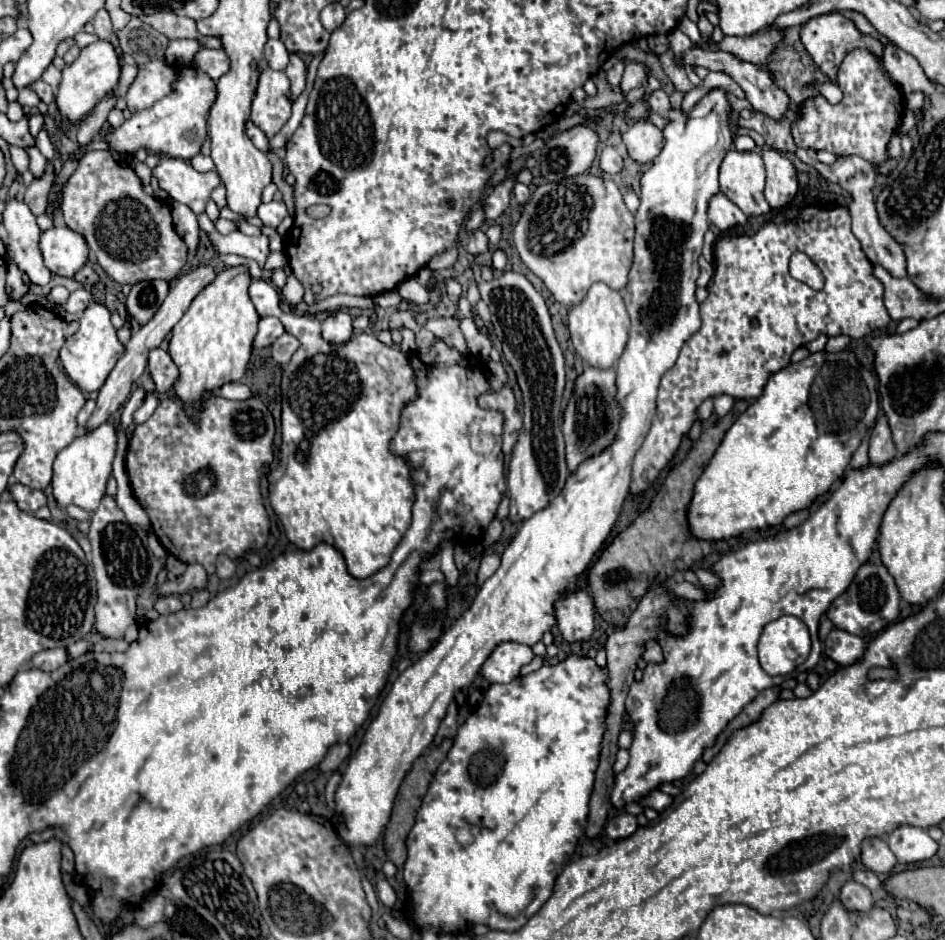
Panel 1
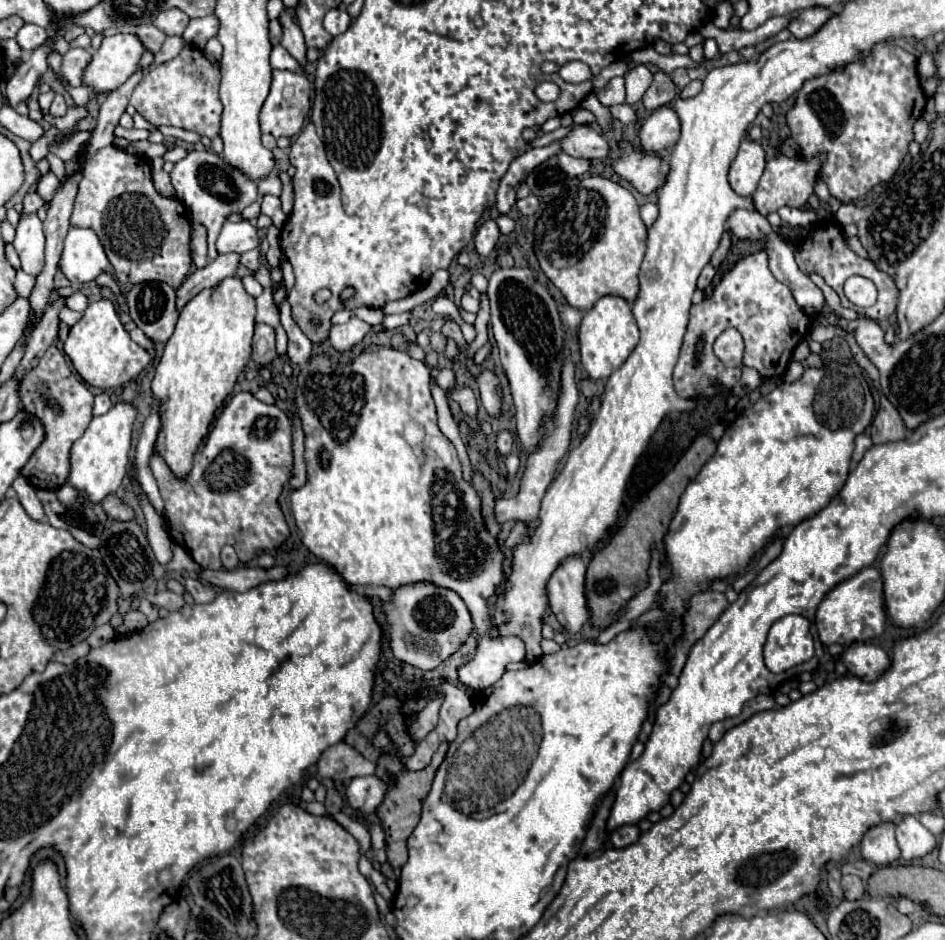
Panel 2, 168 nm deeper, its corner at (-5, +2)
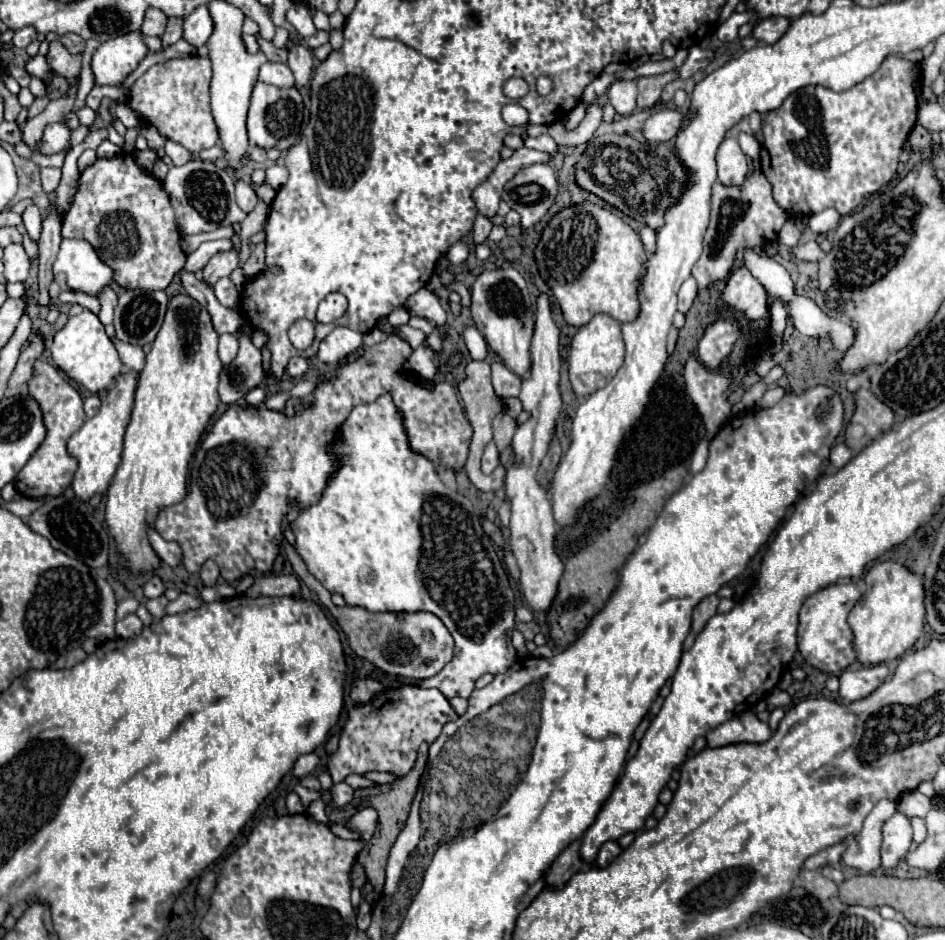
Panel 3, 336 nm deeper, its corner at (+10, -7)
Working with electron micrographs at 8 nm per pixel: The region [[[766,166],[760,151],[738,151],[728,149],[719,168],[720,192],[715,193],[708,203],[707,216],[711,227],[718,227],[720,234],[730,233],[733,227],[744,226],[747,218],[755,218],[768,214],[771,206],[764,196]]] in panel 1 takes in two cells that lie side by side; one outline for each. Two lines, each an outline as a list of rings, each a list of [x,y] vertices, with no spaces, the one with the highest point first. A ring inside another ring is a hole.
[[[736,148],[728,149],[724,160],[719,168],[719,186],[726,198],[747,216],[747,218],[755,218],[768,214],[771,206],[764,196],[764,188],[766,181],[766,166],[760,151],[738,151]]]
[[[722,192],[715,193],[708,203],[707,216],[711,227],[718,227],[720,234],[730,233],[733,227],[744,226],[747,216]]]

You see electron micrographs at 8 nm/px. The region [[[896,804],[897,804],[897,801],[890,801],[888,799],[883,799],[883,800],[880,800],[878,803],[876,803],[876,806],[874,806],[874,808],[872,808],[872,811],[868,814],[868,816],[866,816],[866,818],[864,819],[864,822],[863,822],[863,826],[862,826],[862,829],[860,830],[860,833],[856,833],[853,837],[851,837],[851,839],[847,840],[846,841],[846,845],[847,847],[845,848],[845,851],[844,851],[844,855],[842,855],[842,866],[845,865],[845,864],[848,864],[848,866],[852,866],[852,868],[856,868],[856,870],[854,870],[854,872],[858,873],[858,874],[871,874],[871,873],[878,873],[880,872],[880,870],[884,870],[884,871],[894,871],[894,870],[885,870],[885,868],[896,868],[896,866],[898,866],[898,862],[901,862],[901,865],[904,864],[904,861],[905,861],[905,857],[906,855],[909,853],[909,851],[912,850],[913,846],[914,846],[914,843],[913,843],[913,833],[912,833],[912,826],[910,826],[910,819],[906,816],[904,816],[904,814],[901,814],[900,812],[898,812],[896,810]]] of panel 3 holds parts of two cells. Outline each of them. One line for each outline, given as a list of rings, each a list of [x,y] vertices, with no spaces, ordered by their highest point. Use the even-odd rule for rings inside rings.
[[[880,800],[866,816],[860,833],[846,841],[842,866],[848,864],[856,868],[858,874],[878,873],[881,867],[882,828],[884,822],[895,814],[897,801]]]
[[[898,811],[884,822],[881,845],[882,870],[894,871],[885,868],[896,868],[898,862],[904,864],[906,855],[914,846],[910,822],[908,817]]]

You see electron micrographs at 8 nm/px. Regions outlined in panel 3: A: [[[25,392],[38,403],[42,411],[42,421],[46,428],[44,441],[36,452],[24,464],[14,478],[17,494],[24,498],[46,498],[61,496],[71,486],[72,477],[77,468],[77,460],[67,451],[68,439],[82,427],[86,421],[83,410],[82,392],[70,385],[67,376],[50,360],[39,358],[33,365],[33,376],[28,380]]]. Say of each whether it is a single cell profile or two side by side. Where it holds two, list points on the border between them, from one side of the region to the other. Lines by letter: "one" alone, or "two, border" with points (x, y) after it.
A: one

